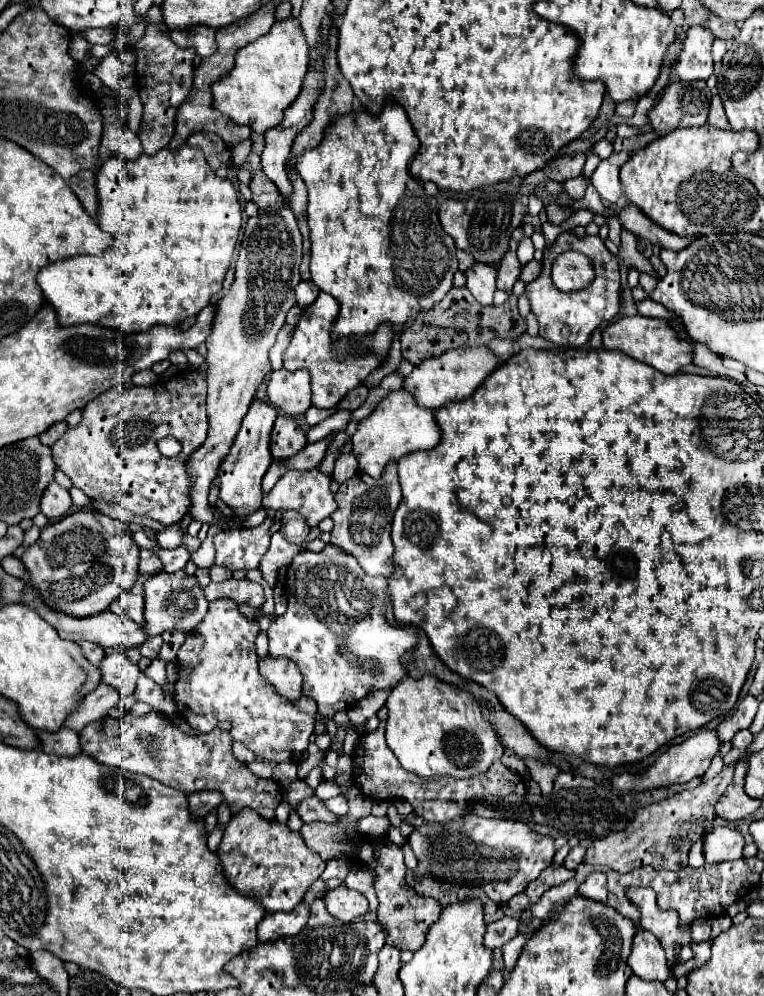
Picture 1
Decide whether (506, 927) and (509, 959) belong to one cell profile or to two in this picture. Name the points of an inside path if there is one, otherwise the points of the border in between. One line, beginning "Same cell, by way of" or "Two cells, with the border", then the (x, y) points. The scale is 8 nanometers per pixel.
Two cells, with the border (501, 950), (501, 948), (507, 942), (511, 942), (511, 940), (519, 933), (519, 930), (521, 928)

